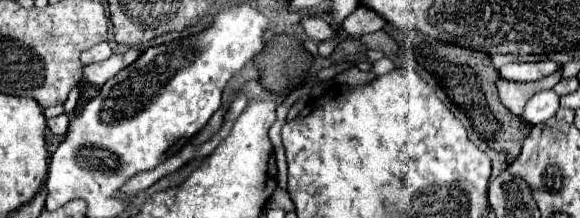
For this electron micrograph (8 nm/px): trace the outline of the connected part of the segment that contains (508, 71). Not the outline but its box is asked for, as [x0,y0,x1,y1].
[499,61,559,81]

